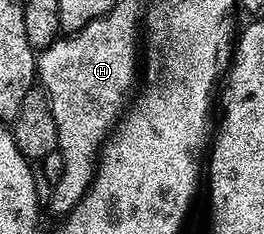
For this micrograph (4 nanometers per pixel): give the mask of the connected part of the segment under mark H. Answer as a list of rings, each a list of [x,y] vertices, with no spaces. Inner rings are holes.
[[[99,18],[78,32],[64,34],[39,51],[36,59],[38,82],[48,95],[50,112],[54,112],[54,124],[58,128],[56,148],[64,161],[62,180],[51,187],[52,210],[59,216],[68,215],[92,185],[100,148],[120,121],[133,93],[136,48],[138,38],[112,38],[112,32],[108,32]]]

